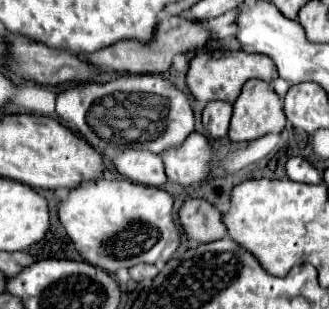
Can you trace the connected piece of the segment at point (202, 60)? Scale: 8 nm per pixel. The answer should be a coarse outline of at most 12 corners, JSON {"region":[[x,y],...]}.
{"region":[[201,51],[187,87],[201,103],[233,103],[249,79],[273,83],[265,55]]}

